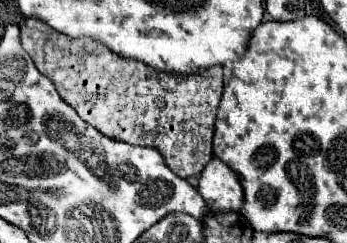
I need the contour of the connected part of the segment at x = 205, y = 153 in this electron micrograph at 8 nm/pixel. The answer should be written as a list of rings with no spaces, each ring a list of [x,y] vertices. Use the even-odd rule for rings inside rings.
[[[37,18],[21,20],[19,28],[21,28],[23,48],[33,58],[37,70],[53,80],[59,96],[67,104],[71,104],[85,122],[89,122],[91,126],[95,126],[99,132],[103,132],[109,138],[127,142],[133,146],[149,146],[159,150],[165,164],[179,178],[189,178],[203,172],[205,164],[213,158],[211,140],[215,132],[215,116],[217,116],[217,106],[219,106],[221,88],[223,88],[221,66],[211,66],[207,70],[201,70],[189,76],[167,74],[143,62],[123,58],[111,52],[99,40],[69,38]]]

